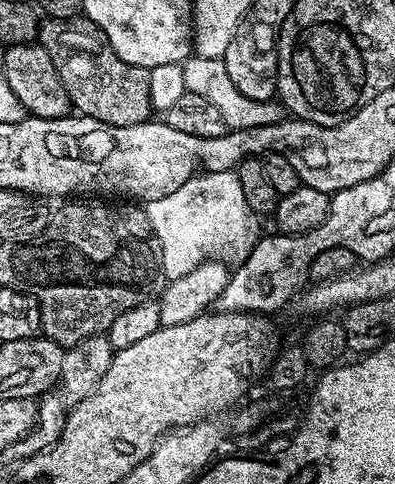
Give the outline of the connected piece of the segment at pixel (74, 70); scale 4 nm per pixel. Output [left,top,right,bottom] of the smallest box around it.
[40,21,151,126]

